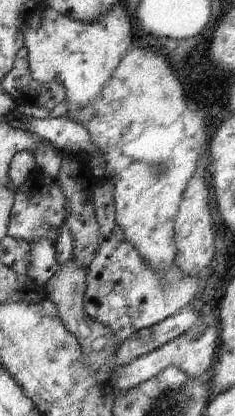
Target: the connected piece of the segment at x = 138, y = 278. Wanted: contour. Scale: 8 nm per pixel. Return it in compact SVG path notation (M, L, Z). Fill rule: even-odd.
M109 181L95 187L93 209L99 225L100 249L92 263L86 267L83 308L91 320L109 327L111 335L124 342L137 331L152 327L190 308L198 293L200 279L183 274L176 266L167 272L149 268L137 249L125 240L123 231L116 223L113 191L114 187Z

